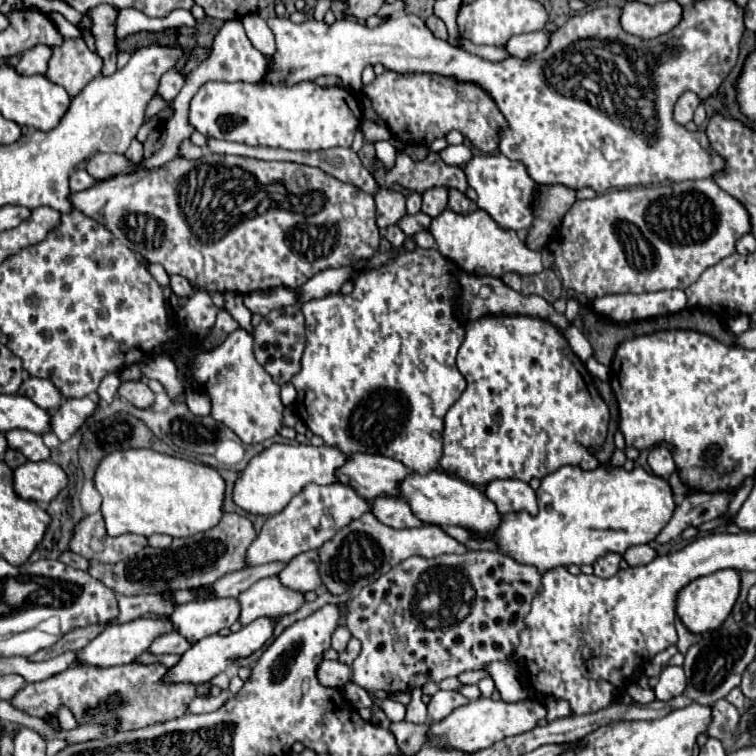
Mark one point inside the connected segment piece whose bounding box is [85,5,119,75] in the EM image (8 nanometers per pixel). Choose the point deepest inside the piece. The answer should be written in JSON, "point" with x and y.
{"point":[103,19]}

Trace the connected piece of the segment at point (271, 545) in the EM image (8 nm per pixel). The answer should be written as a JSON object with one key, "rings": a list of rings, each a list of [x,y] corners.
{"rings":[[[331,483],[325,487],[319,485],[307,485],[299,495],[291,499],[291,503],[277,515],[269,517],[255,541],[247,549],[247,567],[253,565],[263,565],[263,563],[273,563],[281,561],[287,563],[299,553],[319,549],[323,543],[327,543],[339,529],[347,527],[351,521],[359,519],[363,513],[367,513],[371,503],[357,495],[355,489],[343,483]]]}

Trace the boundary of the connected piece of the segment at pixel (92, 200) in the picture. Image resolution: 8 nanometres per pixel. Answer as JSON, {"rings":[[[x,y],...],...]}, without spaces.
{"rings":[[[207,153],[197,161],[189,161],[185,157],[175,157],[173,161],[165,163],[163,167],[157,169],[145,169],[129,175],[117,175],[105,181],[97,181],[93,187],[77,193],[69,193],[71,205],[81,211],[83,215],[99,221],[105,229],[109,229],[123,245],[127,245],[131,251],[143,255],[149,263],[159,263],[165,267],[169,275],[181,275],[189,279],[197,289],[203,291],[233,291],[233,293],[251,293],[259,289],[273,289],[273,287],[301,287],[307,279],[313,275],[325,271],[325,269],[337,269],[337,267],[347,267],[357,261],[369,259],[379,251],[379,227],[375,223],[375,201],[369,193],[363,193],[361,189],[355,189],[355,185],[347,185],[321,169],[309,167],[309,165],[299,165],[299,163],[287,163],[287,161],[261,161],[261,159],[249,159],[249,157],[237,157],[237,155],[213,155]]]}

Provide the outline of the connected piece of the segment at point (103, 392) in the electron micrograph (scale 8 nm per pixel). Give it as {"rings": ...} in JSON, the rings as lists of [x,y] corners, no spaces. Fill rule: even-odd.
{"rings":[[[109,373],[109,375],[107,375],[107,377],[103,377],[103,381],[99,383],[97,395],[99,395],[103,401],[111,403],[111,401],[113,401],[113,397],[117,395],[119,385],[121,385],[121,379],[119,379],[115,373]]]}

